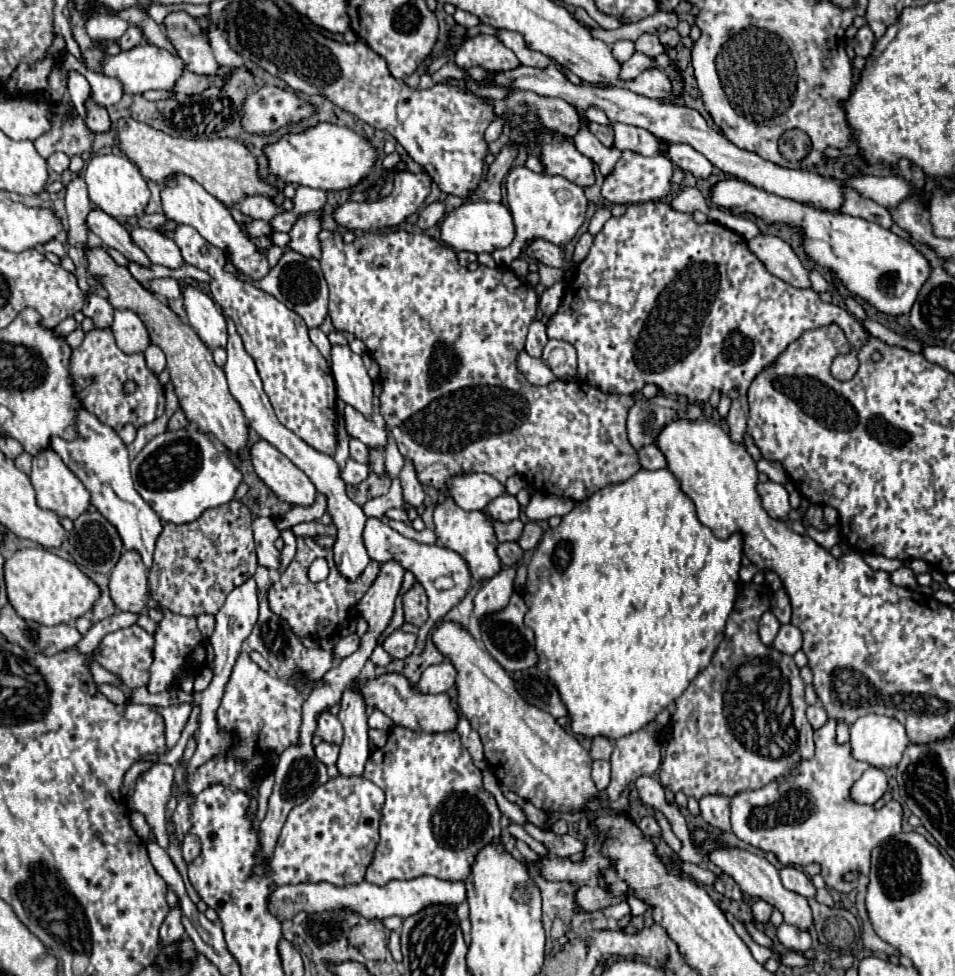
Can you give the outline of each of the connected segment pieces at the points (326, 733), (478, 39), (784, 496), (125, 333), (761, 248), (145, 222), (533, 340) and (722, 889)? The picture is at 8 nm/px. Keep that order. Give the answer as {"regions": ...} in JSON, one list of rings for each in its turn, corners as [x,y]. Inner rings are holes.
{"regions":[[[[322,712],[318,718],[318,726],[314,736],[318,736],[324,742],[334,742],[334,744],[342,744],[342,724],[336,716],[332,716],[330,712]]],[[[478,34],[474,38],[464,40],[462,48],[456,52],[456,64],[462,70],[482,66],[486,70],[500,72],[516,68],[520,62],[516,54],[498,40],[498,36]]],[[[768,480],[768,482],[758,482],[756,488],[758,488],[758,494],[760,494],[764,510],[772,518],[784,518],[790,512],[788,492],[784,490],[782,484],[776,484],[776,482]]],[[[116,310],[112,322],[112,334],[116,344],[126,354],[144,352],[150,346],[150,336],[146,332],[144,322],[132,310]]],[[[756,236],[748,240],[746,246],[754,252],[754,256],[758,256],[758,260],[762,260],[770,274],[796,288],[810,288],[808,270],[802,266],[790,244],[778,236]]],[[[144,214],[144,216],[138,218],[136,224],[140,228],[156,228],[156,226],[160,226],[164,222],[166,222],[166,216],[164,214]]],[[[534,320],[530,324],[530,330],[528,330],[528,338],[526,338],[526,352],[534,358],[540,358],[542,356],[542,348],[546,346],[548,342],[548,336],[546,336],[546,326],[538,320]]],[[[722,876],[722,878],[714,884],[714,888],[716,888],[716,892],[724,894],[726,898],[732,898],[732,900],[740,900],[740,898],[742,898],[742,892],[740,892],[738,884],[736,884],[732,878],[728,878],[728,876]]]]}

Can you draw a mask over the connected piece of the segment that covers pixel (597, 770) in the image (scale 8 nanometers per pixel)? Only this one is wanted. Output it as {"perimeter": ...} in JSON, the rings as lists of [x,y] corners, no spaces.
{"perimeter":[[[594,760],[592,780],[598,790],[604,790],[608,786],[608,782],[610,782],[610,762],[608,760]]]}

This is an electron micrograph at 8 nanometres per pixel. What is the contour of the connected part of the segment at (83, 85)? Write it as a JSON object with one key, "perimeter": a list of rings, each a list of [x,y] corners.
{"perimeter":[[[68,70],[68,96],[74,102],[74,106],[76,106],[80,116],[86,116],[84,102],[88,98],[88,94],[90,94],[88,80],[80,72],[76,72],[76,70]]]}

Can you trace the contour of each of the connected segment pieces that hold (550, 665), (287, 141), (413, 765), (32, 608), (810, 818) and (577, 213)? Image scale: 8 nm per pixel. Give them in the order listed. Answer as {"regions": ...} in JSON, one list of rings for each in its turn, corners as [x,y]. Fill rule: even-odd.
{"regions":[[[[668,468],[652,470],[652,472],[638,470],[630,480],[598,490],[580,506],[576,506],[570,514],[562,516],[562,522],[558,528],[550,528],[544,534],[544,540],[540,540],[528,564],[530,590],[526,584],[524,600],[526,600],[528,612],[524,616],[524,624],[532,628],[534,632],[534,642],[536,642],[534,650],[538,654],[536,668],[540,672],[546,672],[546,676],[550,676],[550,680],[558,688],[560,698],[568,710],[570,726],[574,734],[580,734],[584,738],[604,736],[608,740],[618,740],[654,722],[656,716],[664,708],[668,708],[670,702],[682,696],[690,680],[696,678],[710,664],[714,650],[724,638],[724,624],[736,600],[740,560],[742,560],[742,534],[732,534],[728,540],[718,540],[710,532],[710,528],[700,524],[696,520],[696,514],[692,514],[692,500],[682,492],[682,488],[676,482],[676,476]]],[[[318,122],[302,132],[288,132],[278,142],[266,144],[262,152],[268,160],[268,174],[276,180],[322,190],[344,190],[358,184],[370,174],[376,160],[376,152],[364,136],[330,122]]],[[[394,726],[390,730],[390,734],[388,734],[386,746],[370,756],[362,776],[372,780],[376,786],[380,786],[384,790],[384,796],[386,796],[384,806],[382,806],[382,820],[380,820],[380,840],[378,840],[372,862],[368,864],[368,870],[366,870],[366,876],[364,876],[364,880],[370,882],[370,884],[382,886],[382,884],[386,884],[390,880],[412,880],[412,878],[418,878],[418,876],[436,876],[436,878],[442,878],[442,880],[466,880],[466,876],[470,874],[470,864],[474,864],[474,856],[486,844],[490,844],[490,840],[500,838],[500,816],[502,814],[498,810],[498,804],[496,804],[494,796],[488,790],[484,790],[482,772],[472,764],[472,758],[468,754],[468,750],[462,746],[460,736],[458,736],[456,730],[428,734],[428,732],[414,732],[414,730],[408,730],[408,728],[402,728],[402,726]]],[[[22,548],[4,564],[8,600],[24,620],[56,626],[90,612],[100,598],[100,588],[74,564],[44,548]]],[[[828,720],[824,728],[814,732],[814,742],[816,742],[816,756],[810,762],[802,762],[786,780],[772,782],[760,790],[750,790],[742,792],[736,798],[730,800],[730,822],[732,822],[732,832],[764,850],[764,852],[774,852],[778,862],[784,866],[806,866],[810,862],[818,862],[822,866],[822,878],[828,888],[840,890],[840,892],[850,892],[856,890],[858,886],[868,884],[868,872],[870,872],[870,852],[874,846],[878,846],[882,840],[890,838],[892,834],[902,832],[902,806],[898,802],[886,804],[880,810],[872,810],[872,806],[862,806],[856,804],[848,798],[850,786],[864,774],[868,768],[866,762],[854,760],[850,752],[850,744],[836,744],[836,722]],[[846,872],[858,872],[860,876],[854,882],[844,882]]],[[[518,166],[510,170],[506,178],[506,190],[508,190],[510,212],[516,224],[516,238],[510,246],[492,252],[492,258],[500,268],[508,268],[510,262],[516,260],[518,254],[526,248],[526,244],[534,238],[544,238],[558,248],[566,246],[584,224],[586,206],[588,206],[584,190],[572,184],[570,180],[566,180],[564,176],[536,174],[526,166]]]]}

